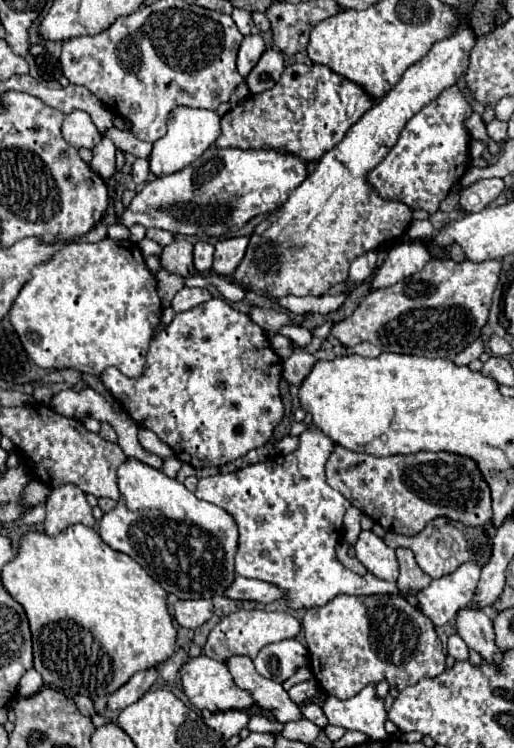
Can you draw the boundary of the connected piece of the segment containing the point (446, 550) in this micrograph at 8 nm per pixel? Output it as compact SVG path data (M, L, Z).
M436 518L434 522L430 522L430 526L426 526L426 530L422 530L422 534L416 534L414 538L406 538L406 536L398 536L394 532L386 532L384 542L390 548L398 548L398 546L410 548L416 556L418 566L430 578L442 578L442 576L454 572L462 562L468 562L468 560L474 560L474 562L484 566L486 560L490 558L490 552L492 552L492 544L486 538L484 528L462 526L460 522L450 522L448 518Z

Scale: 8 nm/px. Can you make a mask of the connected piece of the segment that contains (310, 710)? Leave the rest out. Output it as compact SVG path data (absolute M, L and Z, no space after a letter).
M304 704L302 706L302 716L304 718L308 718L308 720L312 720L318 728L324 728L328 722L326 722L326 716L322 714L322 708L318 706L318 704Z

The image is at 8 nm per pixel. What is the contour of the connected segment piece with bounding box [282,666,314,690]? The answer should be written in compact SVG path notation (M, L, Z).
M304 666L304 668L300 668L294 676L290 676L282 686L286 688L286 690L290 690L294 684L298 684L298 682L304 682L304 680L312 680L314 678L314 674L312 674L312 670L308 668L308 666Z

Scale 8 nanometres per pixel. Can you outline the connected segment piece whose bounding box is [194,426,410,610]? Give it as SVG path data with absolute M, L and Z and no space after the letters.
M308 428L298 436L298 448L290 454L278 454L270 460L252 464L238 472L216 474L202 478L196 486L196 498L212 502L224 508L238 526L238 552L236 552L236 576L256 578L270 582L286 592L288 608L318 608L334 600L338 594L372 596L372 594L400 594L408 598L410 592L402 592L396 582L378 580L374 574L358 576L348 570L336 556L336 544L342 540L342 518L350 508L350 502L334 488L326 484L324 464L334 450L334 442L318 428Z

